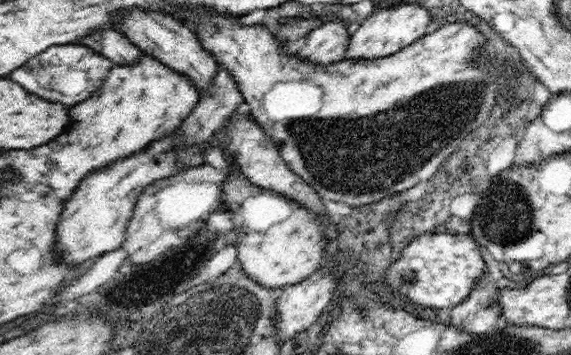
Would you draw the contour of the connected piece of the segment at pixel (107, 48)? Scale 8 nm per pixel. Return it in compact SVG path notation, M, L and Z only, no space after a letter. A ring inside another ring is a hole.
M108 29L108 31L96 31L84 39L80 39L80 43L92 47L94 51L102 53L104 57L108 57L114 65L128 65L134 63L142 57L143 51L138 49L126 35Z

